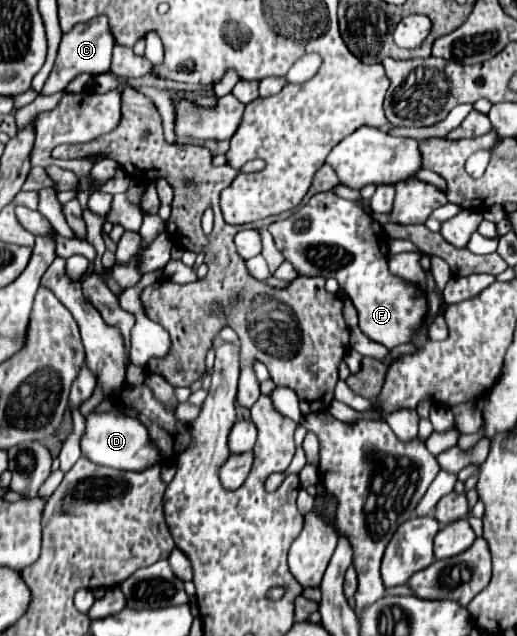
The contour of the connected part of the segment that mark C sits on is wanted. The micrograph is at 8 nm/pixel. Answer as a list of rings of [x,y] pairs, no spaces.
[[[105,16],[93,18],[91,22],[85,22],[81,26],[77,24],[71,32],[63,34],[55,66],[53,66],[41,94],[49,96],[49,94],[63,92],[67,88],[67,84],[79,74],[91,74],[91,76],[107,74],[111,70],[111,54],[113,54],[113,36],[109,34],[109,24],[107,24]]]

